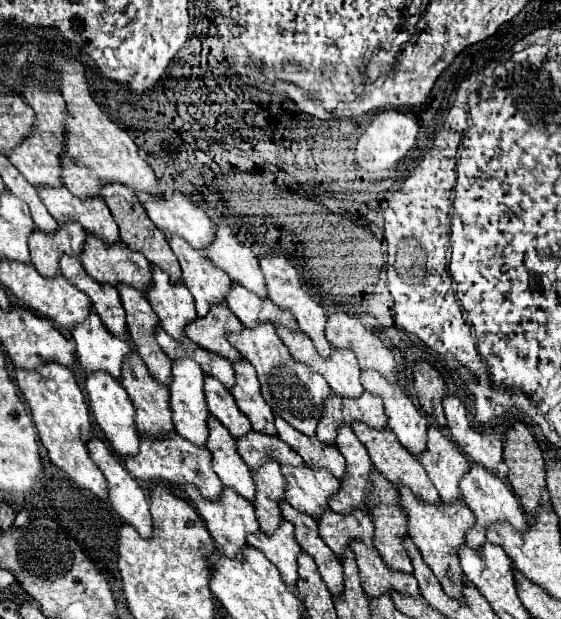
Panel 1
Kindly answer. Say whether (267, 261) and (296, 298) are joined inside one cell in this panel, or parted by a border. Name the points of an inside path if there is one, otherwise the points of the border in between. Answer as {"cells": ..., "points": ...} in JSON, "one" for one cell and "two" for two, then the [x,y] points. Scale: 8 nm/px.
{"cells":"one","points":[[273,284]]}

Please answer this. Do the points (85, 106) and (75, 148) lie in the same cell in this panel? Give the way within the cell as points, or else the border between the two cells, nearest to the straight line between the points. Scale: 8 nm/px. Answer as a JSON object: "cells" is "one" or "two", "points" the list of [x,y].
{"cells":"one","points":[[76,127]]}

